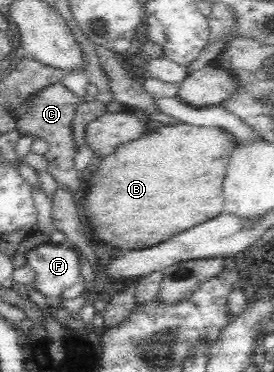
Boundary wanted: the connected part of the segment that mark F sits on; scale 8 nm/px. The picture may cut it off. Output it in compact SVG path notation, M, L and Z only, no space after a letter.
M45 242L29 254L27 265L37 274L39 285L34 286L41 292L55 300L65 289L70 288L82 280L82 265L80 253L70 244L53 246Z

